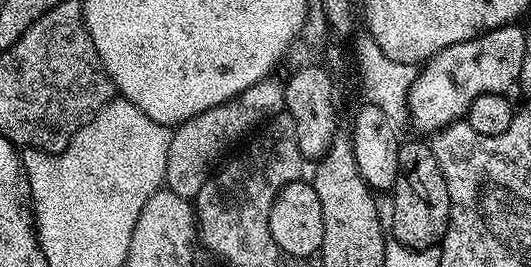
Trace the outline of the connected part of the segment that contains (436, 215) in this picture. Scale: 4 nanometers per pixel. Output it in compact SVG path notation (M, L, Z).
M404 141L399 150L399 175L391 189L393 196L392 239L408 248L437 248L449 228L449 195L439 162L428 143Z

